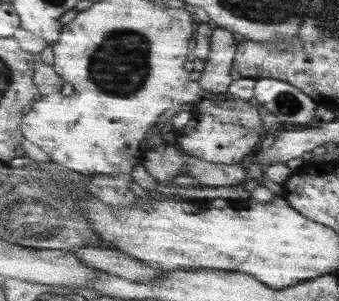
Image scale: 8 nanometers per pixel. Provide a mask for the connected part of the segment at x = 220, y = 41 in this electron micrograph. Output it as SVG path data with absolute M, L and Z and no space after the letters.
M225 28L213 30L213 52L207 60L205 72L199 76L201 88L207 92L207 96L219 96L227 94L229 86L235 82L231 78L233 62L239 54L241 38Z

